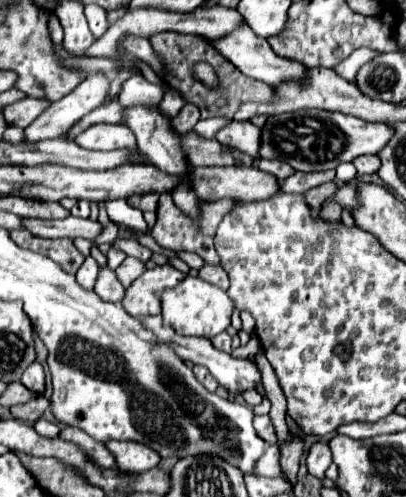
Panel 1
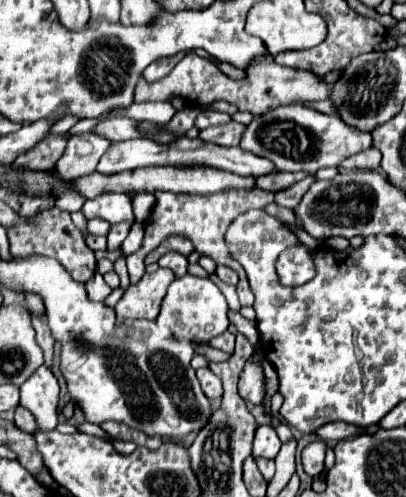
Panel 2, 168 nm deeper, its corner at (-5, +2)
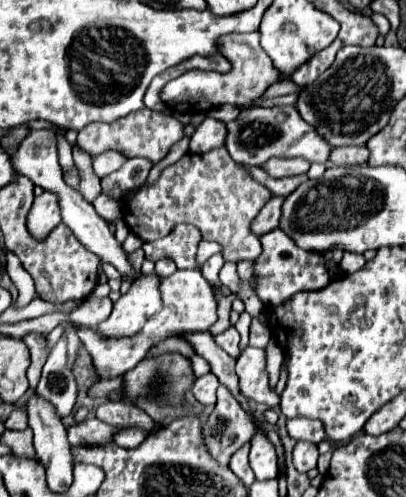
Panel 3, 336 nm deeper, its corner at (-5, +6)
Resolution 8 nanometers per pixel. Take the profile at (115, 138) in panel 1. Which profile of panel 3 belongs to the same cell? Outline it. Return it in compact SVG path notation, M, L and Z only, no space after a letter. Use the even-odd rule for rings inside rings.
M45 192L39 198L35 198L27 214L27 230L31 232L31 236L37 240L45 240L59 222L61 222L61 214L59 214L57 196Z

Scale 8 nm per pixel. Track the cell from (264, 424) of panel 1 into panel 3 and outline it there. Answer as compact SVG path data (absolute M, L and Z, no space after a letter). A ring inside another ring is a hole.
M255 434L251 440L251 454L249 464L255 472L255 480L271 480L277 478L277 456L275 448L263 434Z

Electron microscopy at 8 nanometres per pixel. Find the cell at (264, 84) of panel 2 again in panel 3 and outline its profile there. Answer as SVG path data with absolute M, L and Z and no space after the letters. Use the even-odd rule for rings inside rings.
M259 32L255 34L225 34L219 38L219 48L231 48L231 72L185 72L183 76L171 80L163 92L161 100L173 110L183 114L207 114L209 110L221 104L245 106L255 98L261 98L263 92L277 82L277 70L273 68L271 58L259 46Z

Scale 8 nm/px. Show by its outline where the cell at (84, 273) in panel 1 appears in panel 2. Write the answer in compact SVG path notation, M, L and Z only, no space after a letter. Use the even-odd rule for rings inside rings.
M95 272L87 282L85 282L87 294L91 296L91 300L105 300L111 292L111 288L107 286L107 282L103 280L103 276L99 272Z

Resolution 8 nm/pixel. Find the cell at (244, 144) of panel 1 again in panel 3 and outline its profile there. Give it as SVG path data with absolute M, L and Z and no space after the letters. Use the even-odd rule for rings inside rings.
M205 118L193 132L191 140L189 140L189 152L191 154L205 154L213 148L219 148L225 144L225 136L227 136L227 128L223 122L215 120L215 118Z

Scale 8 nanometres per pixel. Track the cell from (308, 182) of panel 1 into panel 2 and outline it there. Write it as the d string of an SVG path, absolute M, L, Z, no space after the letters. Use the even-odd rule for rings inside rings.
M307 176L303 182L295 184L295 186L289 186L287 190L279 190L279 194L275 194L275 202L279 206L285 206L285 208L291 208L295 210L295 206L299 206L305 190L309 190L309 186L315 182L315 176Z

